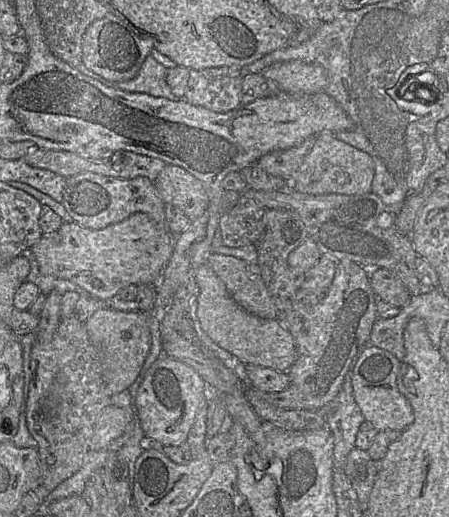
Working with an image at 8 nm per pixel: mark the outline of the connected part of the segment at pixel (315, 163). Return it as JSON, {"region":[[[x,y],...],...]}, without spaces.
{"region":[[[323,131],[303,159],[291,181],[293,188],[308,195],[359,195],[371,191],[374,162],[366,152],[337,139],[333,132]]]}

